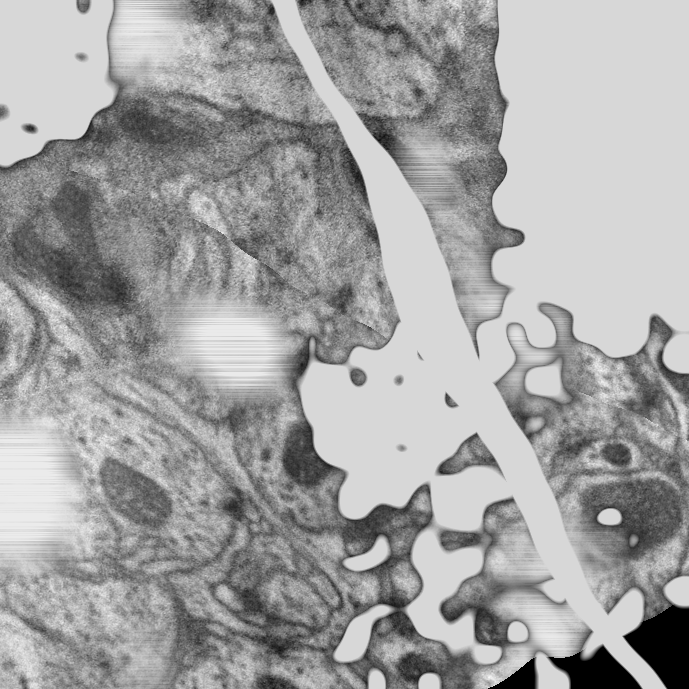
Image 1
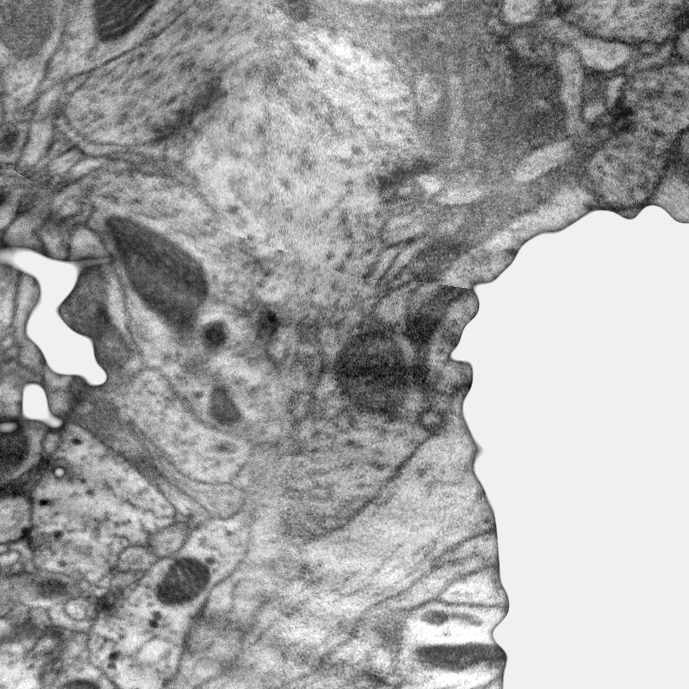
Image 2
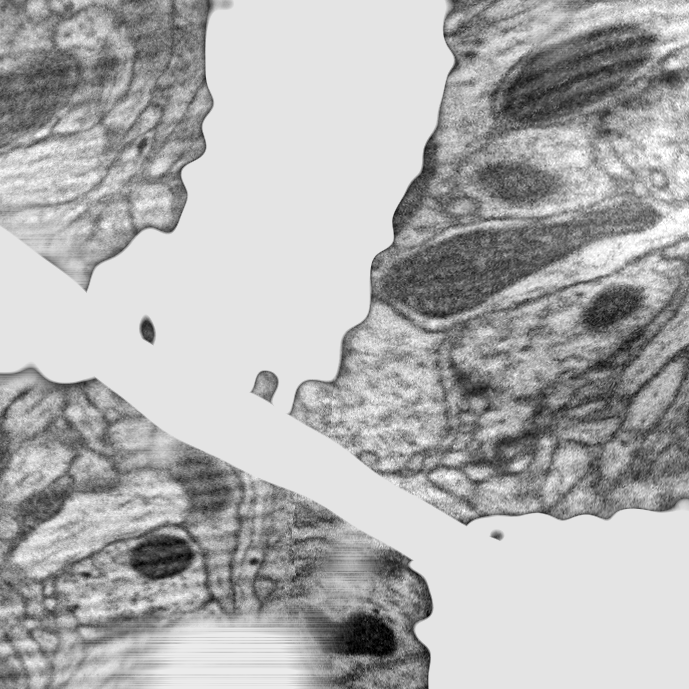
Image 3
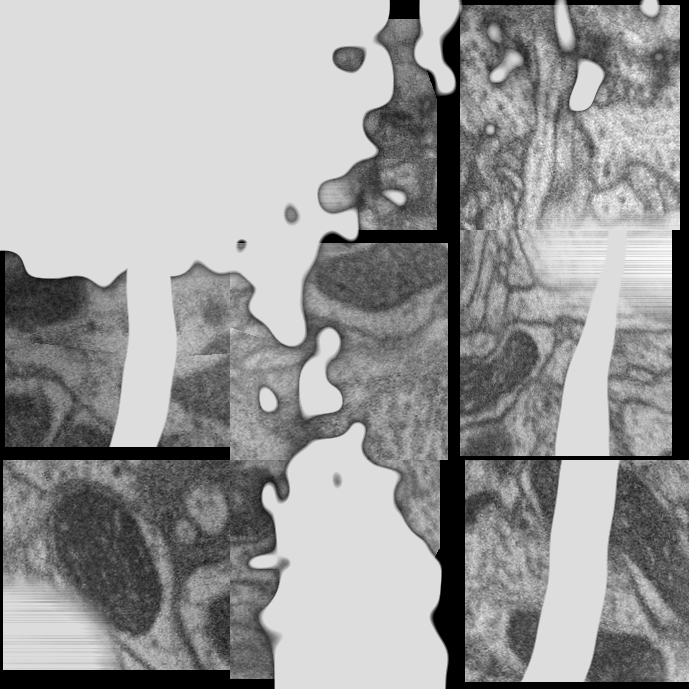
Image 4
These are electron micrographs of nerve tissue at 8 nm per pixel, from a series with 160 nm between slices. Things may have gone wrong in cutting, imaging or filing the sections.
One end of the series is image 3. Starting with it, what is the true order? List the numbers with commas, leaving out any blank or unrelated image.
3, 4, 2, 1

